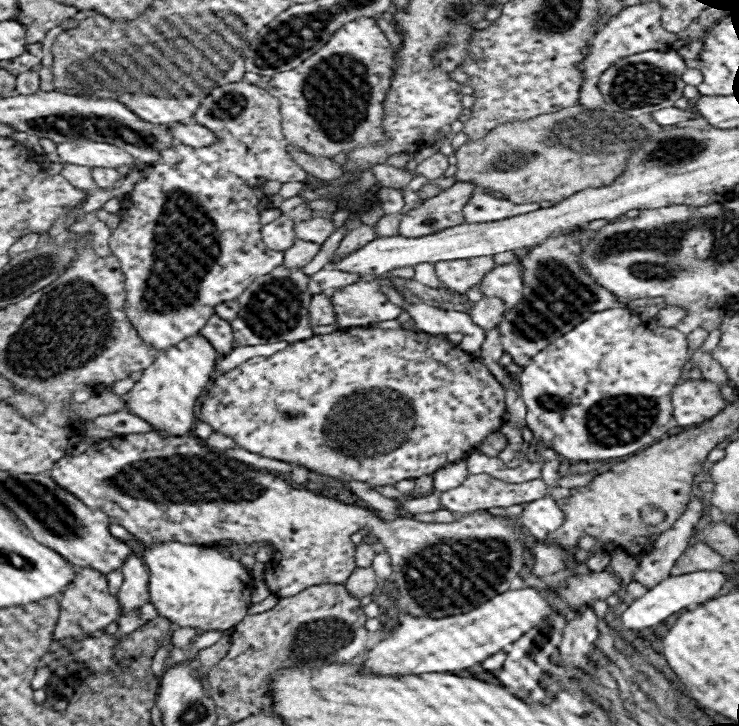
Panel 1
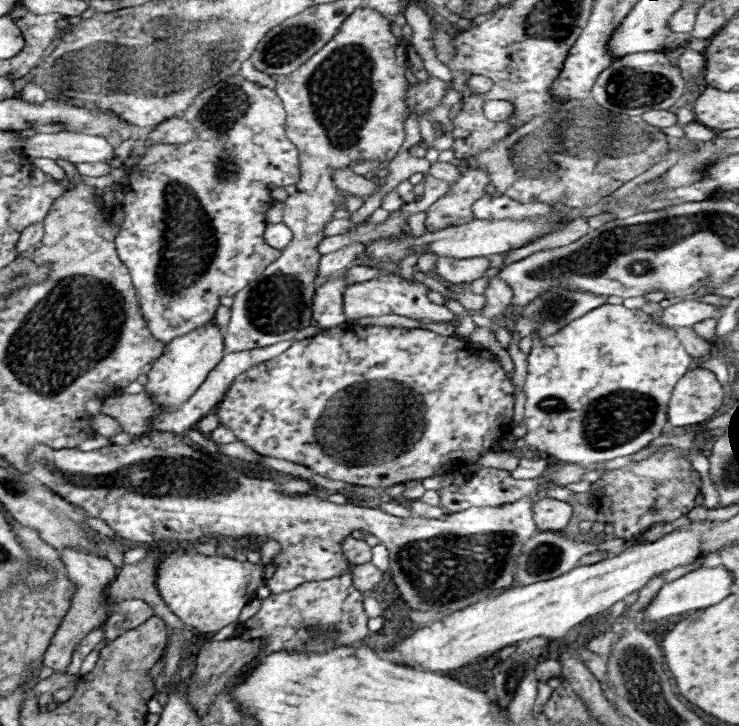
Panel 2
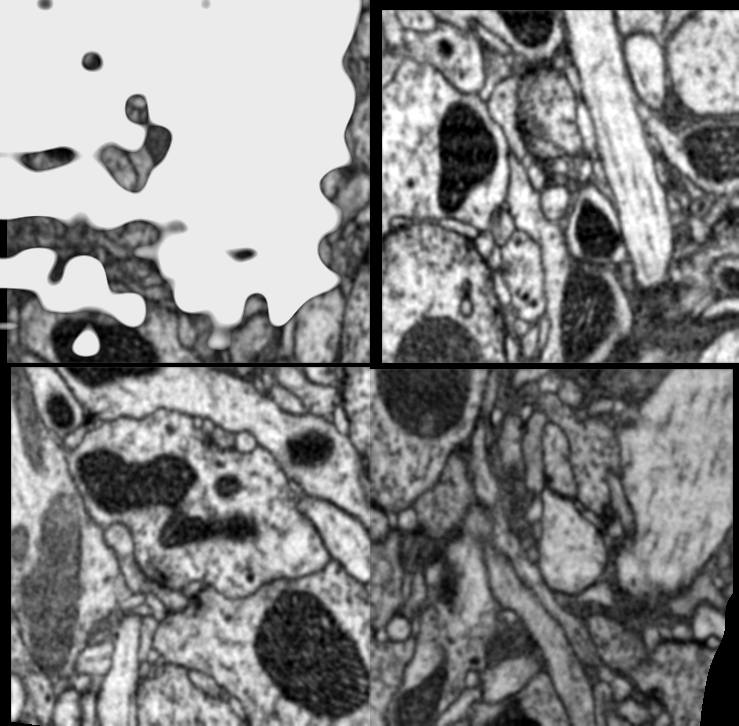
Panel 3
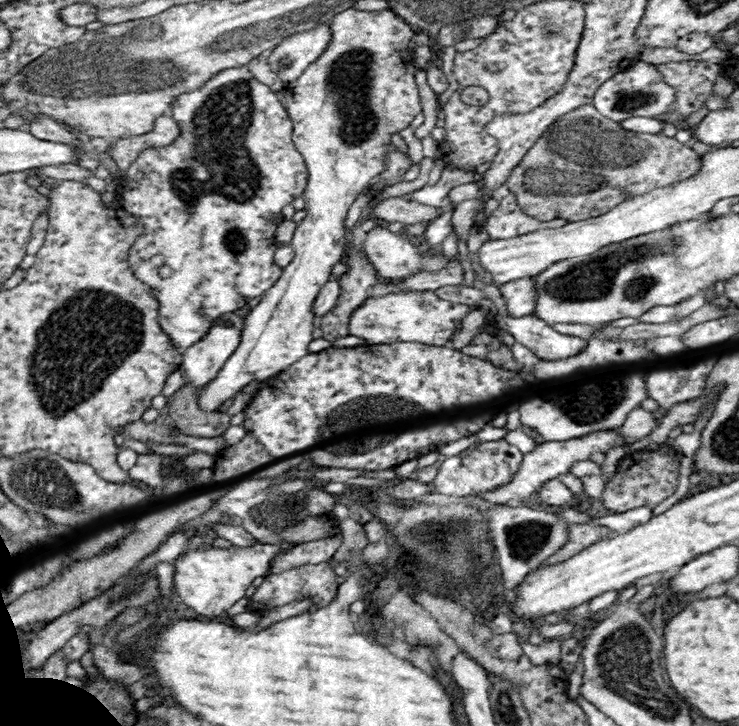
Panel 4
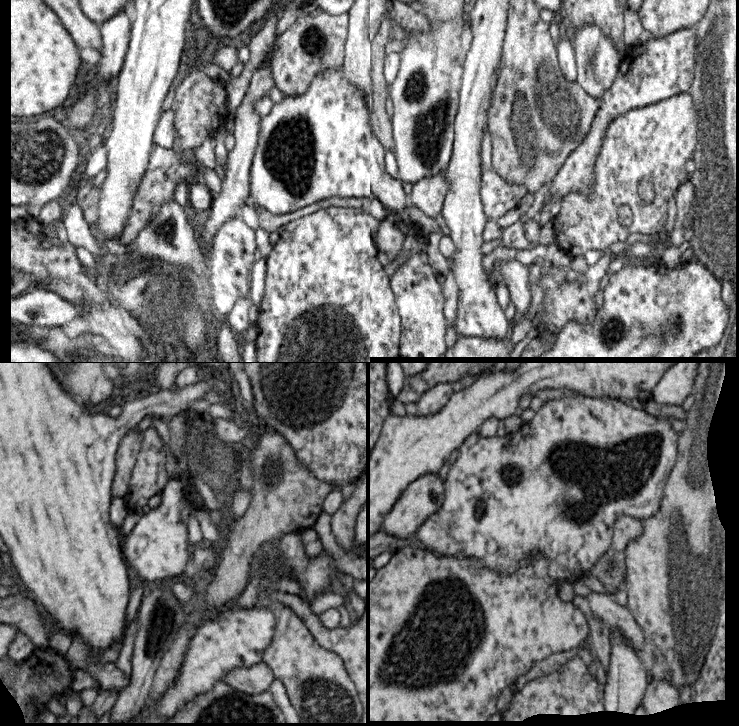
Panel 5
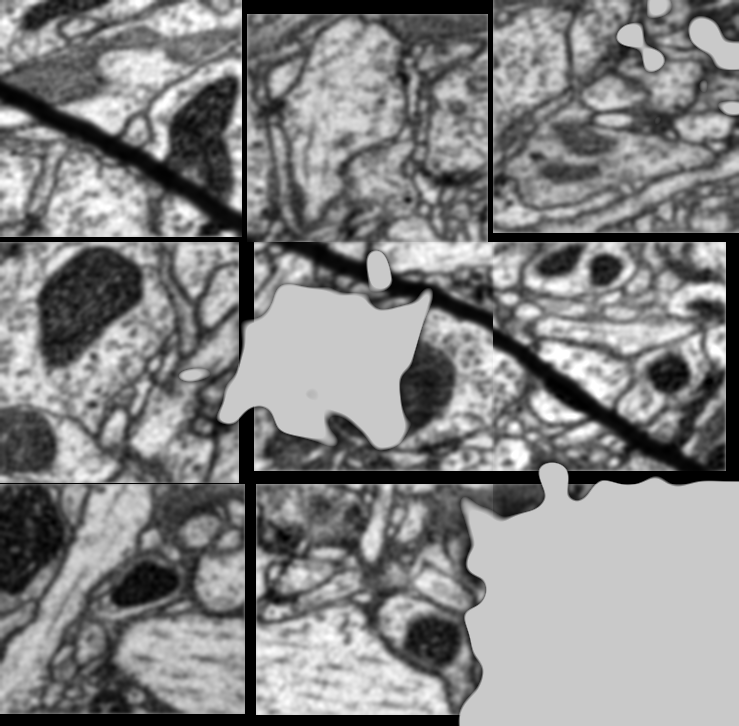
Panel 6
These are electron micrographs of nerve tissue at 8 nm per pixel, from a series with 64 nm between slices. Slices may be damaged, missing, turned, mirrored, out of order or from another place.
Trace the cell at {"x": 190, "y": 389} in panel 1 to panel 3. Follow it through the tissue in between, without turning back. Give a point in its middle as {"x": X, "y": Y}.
{"x": 345, "y": 536}

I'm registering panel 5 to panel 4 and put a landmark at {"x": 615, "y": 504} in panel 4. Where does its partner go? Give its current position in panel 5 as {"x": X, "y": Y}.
{"x": 183, "y": 138}

